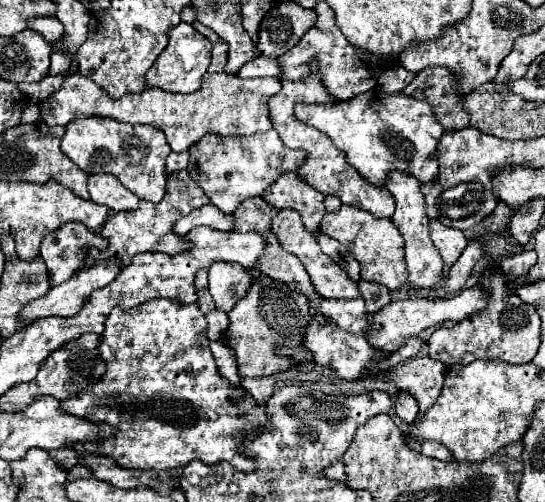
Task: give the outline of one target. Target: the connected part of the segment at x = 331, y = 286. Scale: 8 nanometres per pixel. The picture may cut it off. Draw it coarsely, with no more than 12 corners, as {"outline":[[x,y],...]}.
{"outline":[[279,211],[271,231],[301,259],[329,299],[357,299],[357,283],[325,253],[295,211]]}

